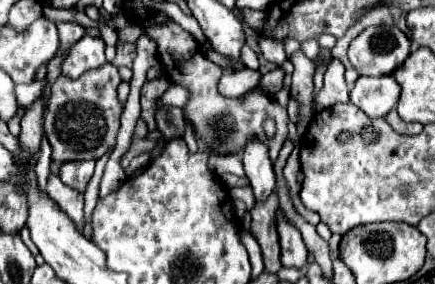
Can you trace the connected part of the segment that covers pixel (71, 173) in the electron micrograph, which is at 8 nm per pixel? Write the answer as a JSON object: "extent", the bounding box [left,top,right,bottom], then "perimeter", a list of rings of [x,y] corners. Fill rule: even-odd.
{"extent":[61,161,95,193],"perimeter":[[[87,161],[87,163],[63,163],[61,165],[61,181],[71,187],[77,189],[79,193],[85,193],[85,187],[93,175],[95,169],[95,161]]]}

